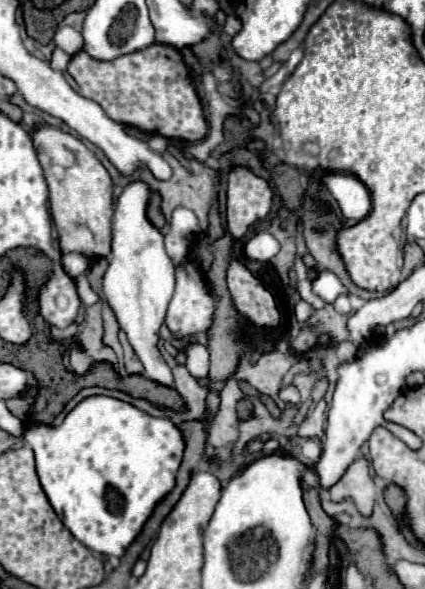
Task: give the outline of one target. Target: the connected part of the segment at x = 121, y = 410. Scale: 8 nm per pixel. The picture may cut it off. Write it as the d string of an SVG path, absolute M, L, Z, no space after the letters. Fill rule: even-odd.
M110 396L84 398L56 428L30 424L24 438L34 450L40 484L64 526L86 548L118 558L140 534L156 504L176 486L176 472L186 448L182 430L170 418L154 418L132 404Z

